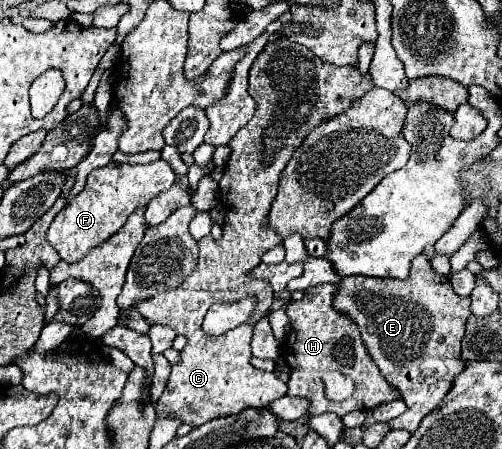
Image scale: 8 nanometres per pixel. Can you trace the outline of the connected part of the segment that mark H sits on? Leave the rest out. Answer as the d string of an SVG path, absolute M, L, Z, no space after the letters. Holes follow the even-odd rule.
M319 285L307 289L305 297L301 301L289 301L287 303L287 317L291 319L291 331L283 343L283 359L287 361L291 369L291 377L287 381L289 395L301 395L311 399L309 415L319 415L319 413L337 413L343 417L349 411L361 409L369 411L381 403L389 403L393 399L399 399L401 395L387 385L379 369L375 367L373 359L369 357L361 335L359 327L355 321L335 309L333 297L335 289L339 285ZM329 371L339 371L347 377L353 377L355 381L355 391L351 397L343 401L331 401L325 397L325 387L323 387L323 375Z

